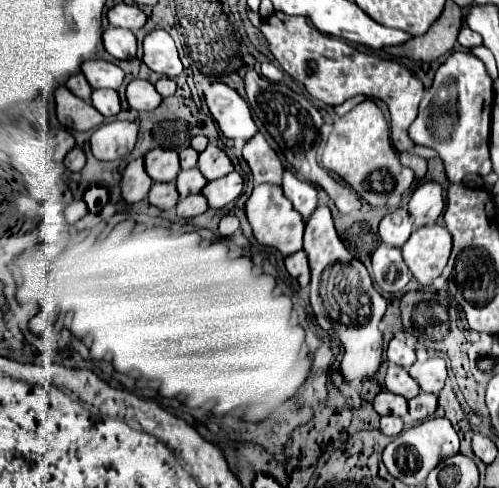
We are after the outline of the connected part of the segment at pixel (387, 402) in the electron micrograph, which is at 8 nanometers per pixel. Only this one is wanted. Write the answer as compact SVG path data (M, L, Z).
M381 391L373 399L373 407L379 415L399 415L399 417L407 415L407 399L401 395L393 395L389 391Z

